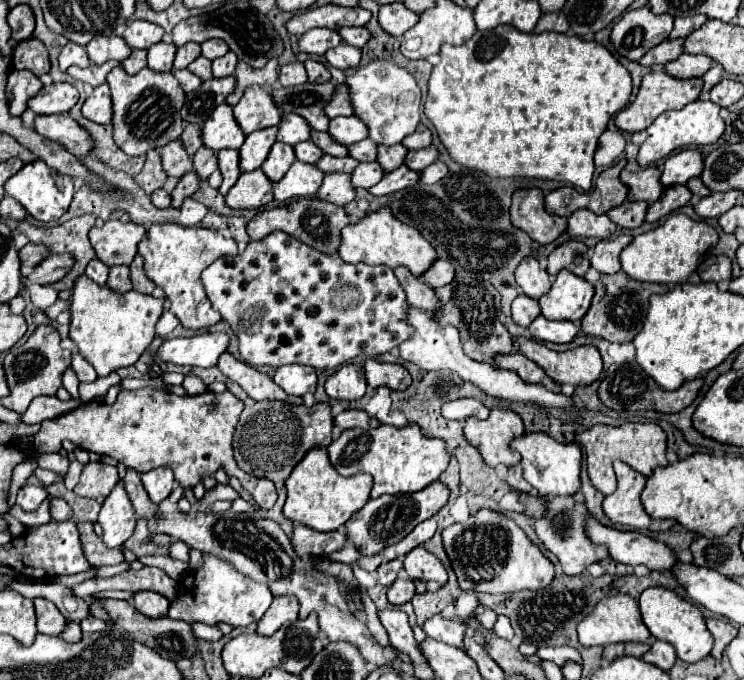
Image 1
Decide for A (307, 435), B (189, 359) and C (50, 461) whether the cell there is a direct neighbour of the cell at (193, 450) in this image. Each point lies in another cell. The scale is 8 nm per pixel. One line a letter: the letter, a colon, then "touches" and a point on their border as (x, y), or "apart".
A: touches (247, 470)
B: apart
C: touches (49, 452)

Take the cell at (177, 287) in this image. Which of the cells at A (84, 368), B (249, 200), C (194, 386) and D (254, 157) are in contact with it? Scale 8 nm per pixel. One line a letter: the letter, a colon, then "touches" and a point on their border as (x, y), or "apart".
A: apart
B: apart
C: apart
D: apart

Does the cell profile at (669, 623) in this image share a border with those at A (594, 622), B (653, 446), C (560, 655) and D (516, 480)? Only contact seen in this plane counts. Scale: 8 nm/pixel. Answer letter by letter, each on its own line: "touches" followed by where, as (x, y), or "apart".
A: touches (643, 622)
B: apart
C: apart
D: apart

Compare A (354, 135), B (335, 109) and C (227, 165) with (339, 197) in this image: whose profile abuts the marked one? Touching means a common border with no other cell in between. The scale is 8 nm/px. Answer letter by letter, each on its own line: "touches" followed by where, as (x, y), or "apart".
A: apart
B: apart
C: apart

